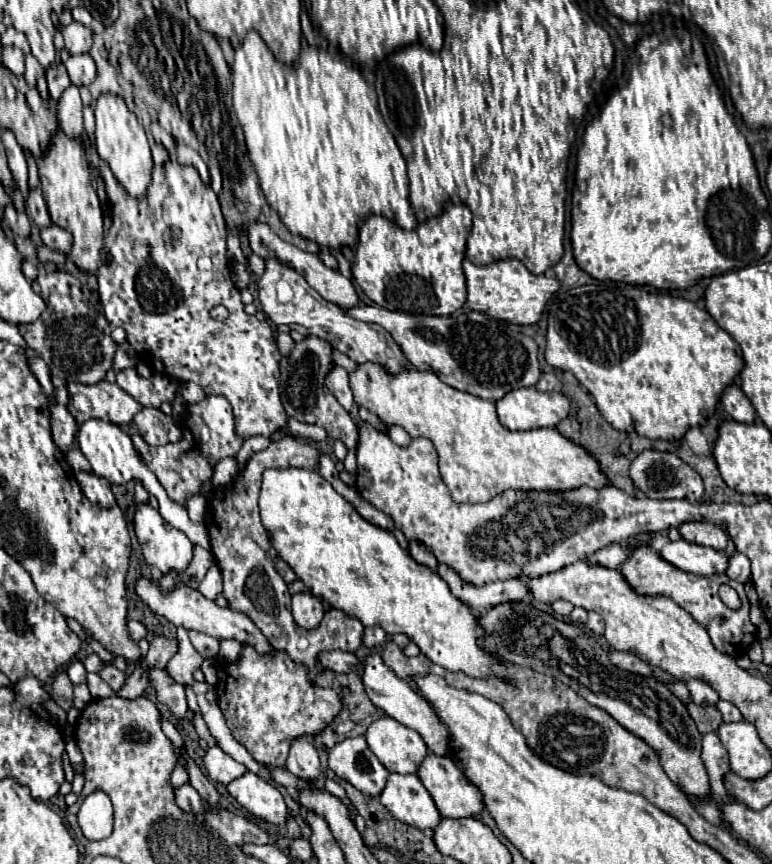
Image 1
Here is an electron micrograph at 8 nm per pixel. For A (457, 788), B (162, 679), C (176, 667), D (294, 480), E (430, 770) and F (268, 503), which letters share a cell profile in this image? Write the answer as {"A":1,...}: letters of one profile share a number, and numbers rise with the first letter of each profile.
{"A":1,"B":2,"C":3,"D":4,"E":1,"F":4}

